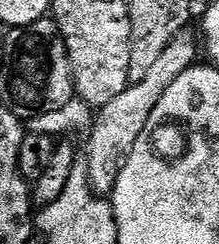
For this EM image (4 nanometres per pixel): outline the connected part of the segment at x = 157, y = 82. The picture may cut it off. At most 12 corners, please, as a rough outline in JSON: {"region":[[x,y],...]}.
{"region":[[181,29],[139,83],[96,110],[89,185],[112,194],[163,91],[198,64]]}

